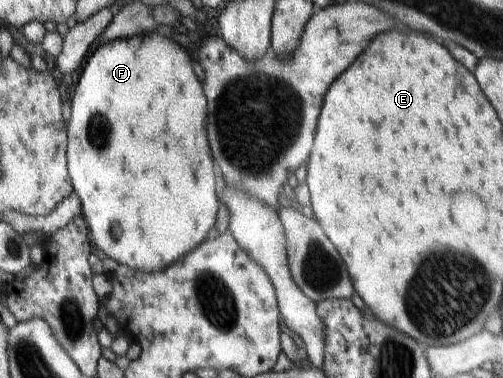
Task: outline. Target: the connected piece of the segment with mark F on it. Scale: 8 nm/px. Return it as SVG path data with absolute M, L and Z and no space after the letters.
M158 33L135 35L129 39L115 39L109 43L102 43L93 55L90 55L81 74L78 84L74 87L74 96L71 99L71 117L67 121L66 138L68 143L67 161L68 171L75 193L77 193L83 218L87 222L93 243L111 259L117 263L133 269L151 272L178 261L182 254L193 251L207 240L209 231L215 227L215 217L219 211L219 202L215 194L215 167L211 159L211 151L207 145L205 135L205 97L199 85L199 79L193 73L191 59L188 51L183 47L181 40L169 39Z

